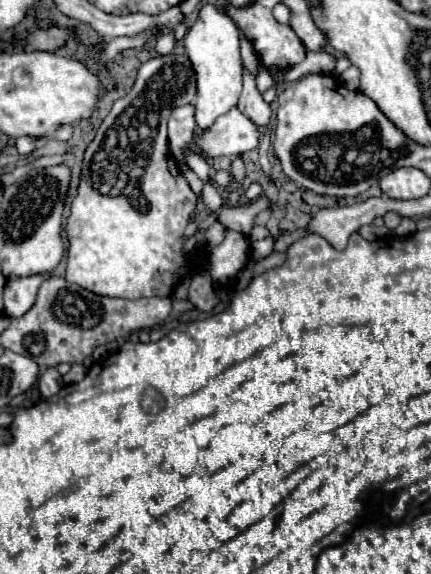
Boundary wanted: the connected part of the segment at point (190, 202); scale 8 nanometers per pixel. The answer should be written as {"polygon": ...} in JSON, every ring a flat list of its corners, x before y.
{"polygon":[[162,55,146,61,138,69,132,91,118,99,108,117,96,131,94,141,84,153,80,189,70,207,68,217,68,267,66,279,88,291,106,297,142,299,142,297,170,297,174,287,188,275,206,269,206,255,194,257,184,253,184,227,196,207,186,177,178,169,166,137,166,121,172,105,196,101,196,73,188,55]]}

